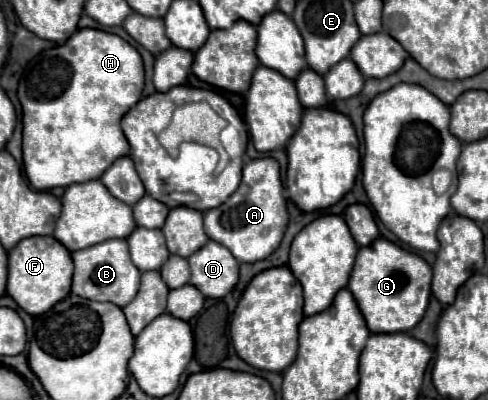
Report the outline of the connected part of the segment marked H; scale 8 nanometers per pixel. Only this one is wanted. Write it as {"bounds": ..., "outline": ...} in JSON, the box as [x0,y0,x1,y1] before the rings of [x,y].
{"bounds":[18,29,144,191],"outline":[[[78,29],[66,43],[36,55],[24,69],[18,85],[24,125],[24,171],[38,191],[66,187],[98,179],[114,159],[128,155],[130,143],[120,129],[124,113],[138,103],[144,89],[144,65],[140,53],[122,37],[100,29]]]}

